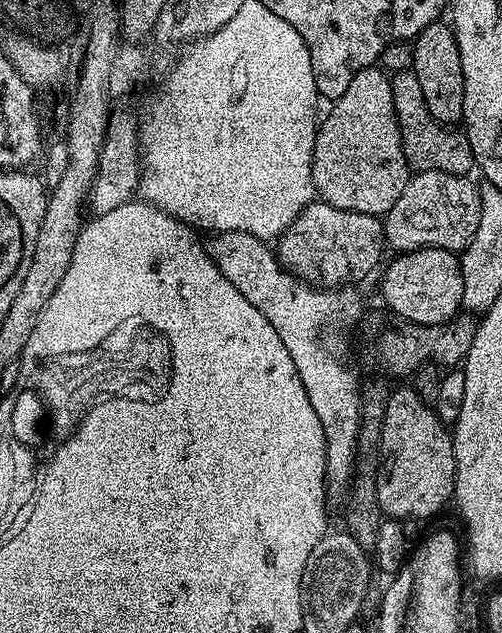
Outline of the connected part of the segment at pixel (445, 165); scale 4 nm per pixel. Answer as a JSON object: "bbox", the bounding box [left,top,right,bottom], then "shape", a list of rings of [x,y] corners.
{"bbox":[390,70,475,175],"shape":[[[402,70],[391,74],[390,79],[393,108],[397,112],[397,124],[401,128],[401,140],[407,165],[415,172],[441,170],[450,174],[466,175],[467,169],[475,166],[473,148],[469,144],[466,133],[444,126],[433,116],[433,112],[429,112],[429,104],[425,104],[425,96],[421,92],[421,80],[417,80],[414,70]]]}

